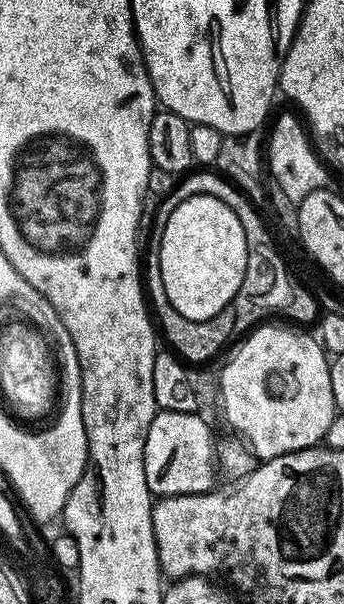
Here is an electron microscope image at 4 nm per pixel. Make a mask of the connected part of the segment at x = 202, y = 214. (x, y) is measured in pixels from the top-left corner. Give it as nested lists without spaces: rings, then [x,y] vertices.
[[[196,195],[172,211],[159,237],[156,277],[164,283],[168,303],[184,319],[222,313],[224,303],[234,300],[236,291],[240,291],[248,263],[244,227],[240,227],[232,207],[212,195]]]

